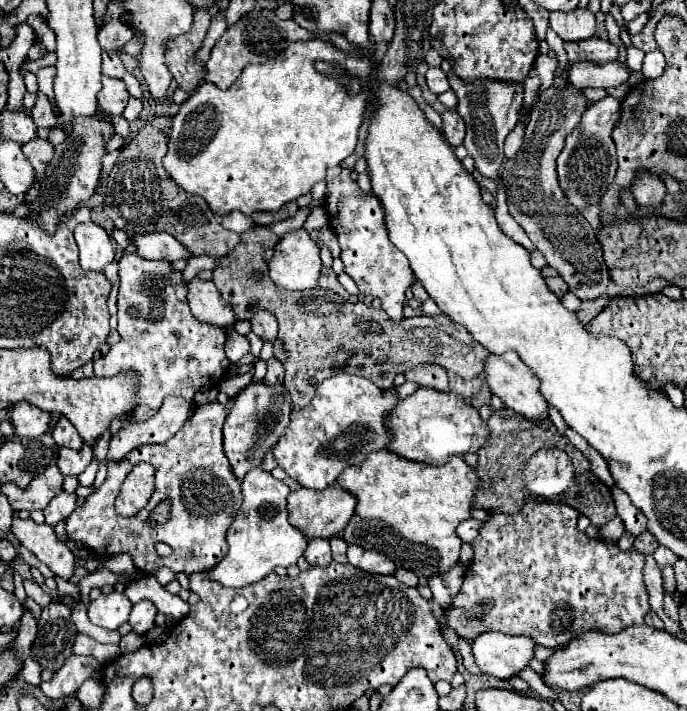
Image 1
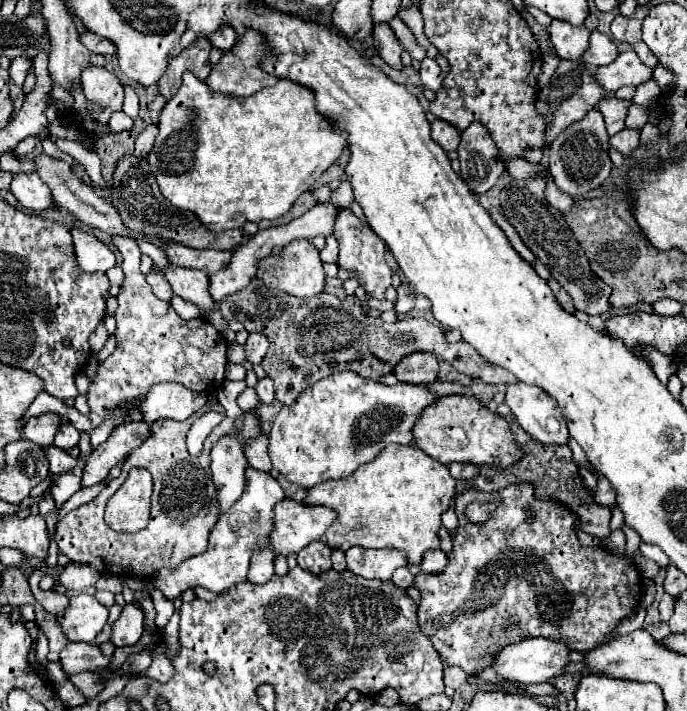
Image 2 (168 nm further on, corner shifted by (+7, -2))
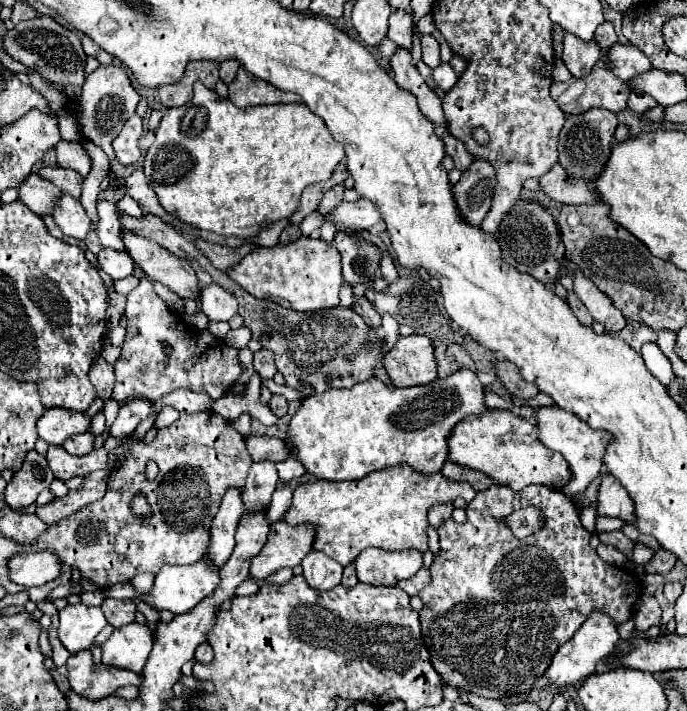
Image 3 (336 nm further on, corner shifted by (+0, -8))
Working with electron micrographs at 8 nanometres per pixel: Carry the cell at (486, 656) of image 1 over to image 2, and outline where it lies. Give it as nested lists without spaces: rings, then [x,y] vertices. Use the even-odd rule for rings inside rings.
[[[526,638],[518,644],[510,644],[510,646],[502,648],[502,652],[496,658],[494,670],[502,678],[518,680],[518,682],[526,682],[526,684],[550,682],[552,678],[558,678],[564,674],[564,668],[570,664],[570,658],[568,658],[570,652],[572,652],[572,648],[568,648],[562,642],[556,642],[552,638],[550,640],[548,638]]]

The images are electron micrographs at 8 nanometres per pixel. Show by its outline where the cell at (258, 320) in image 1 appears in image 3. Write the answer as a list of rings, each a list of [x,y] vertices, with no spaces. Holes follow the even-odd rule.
[[[261,348],[259,352],[255,352],[253,366],[255,366],[257,374],[263,376],[263,378],[273,378],[275,372],[277,372],[277,368],[273,364],[273,352],[267,350],[267,348]]]

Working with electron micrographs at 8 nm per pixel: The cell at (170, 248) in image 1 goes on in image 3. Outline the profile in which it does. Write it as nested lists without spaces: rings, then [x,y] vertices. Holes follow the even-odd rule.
[[[301,236],[291,244],[277,244],[273,248],[257,248],[231,266],[227,276],[257,298],[267,298],[283,308],[301,312],[339,306],[339,288],[343,284],[339,252],[331,244],[311,236]]]

